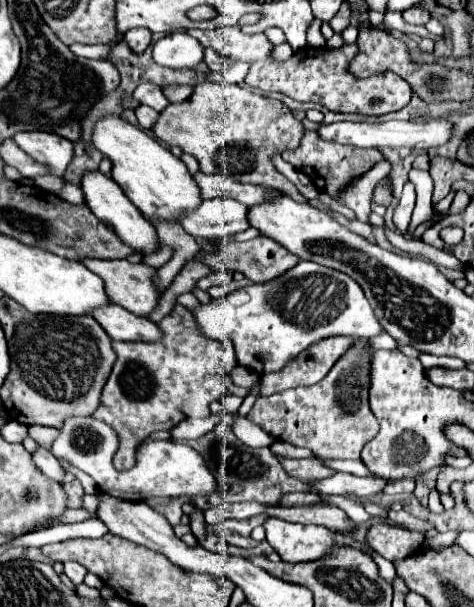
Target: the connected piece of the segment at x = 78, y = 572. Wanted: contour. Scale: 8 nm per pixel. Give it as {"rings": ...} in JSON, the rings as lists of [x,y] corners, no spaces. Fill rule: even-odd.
{"rings":[[[66,561],[66,563],[64,563],[64,573],[70,577],[70,581],[72,581],[74,585],[80,585],[80,583],[84,581],[86,569],[84,569],[80,563],[76,563],[76,561]]]}

